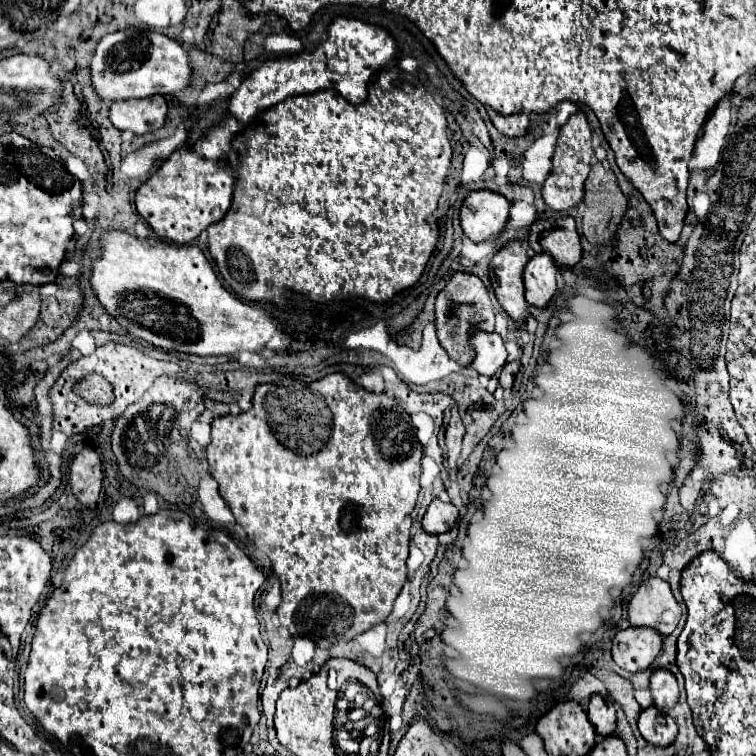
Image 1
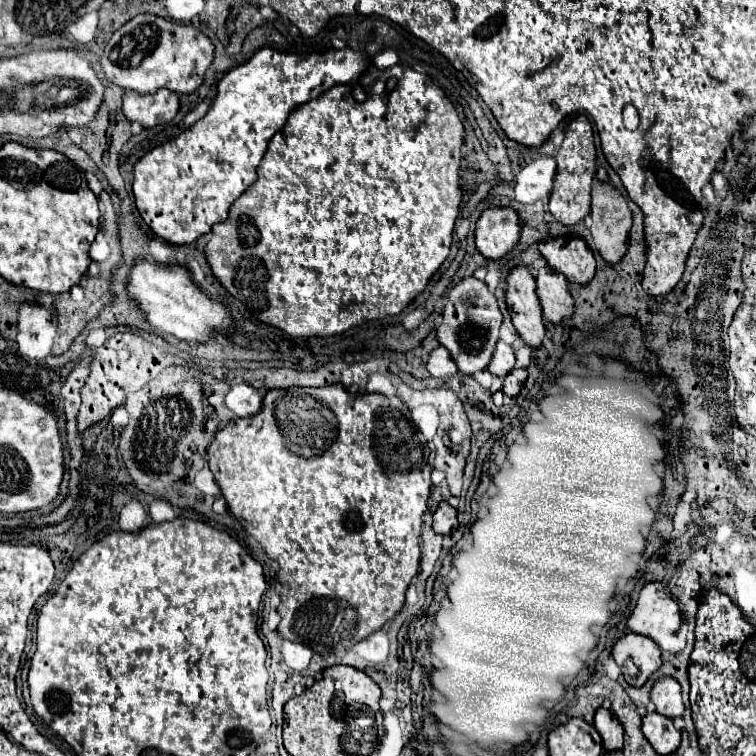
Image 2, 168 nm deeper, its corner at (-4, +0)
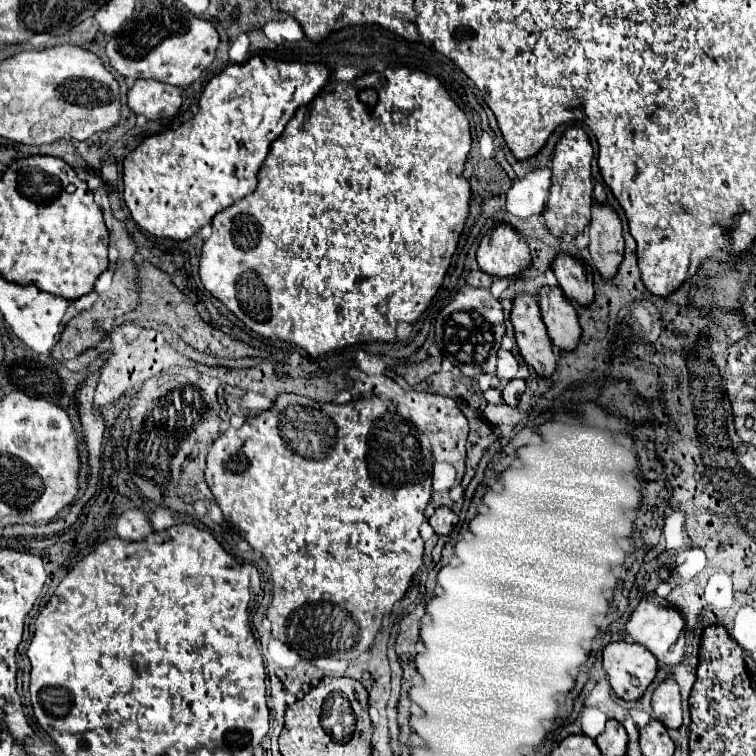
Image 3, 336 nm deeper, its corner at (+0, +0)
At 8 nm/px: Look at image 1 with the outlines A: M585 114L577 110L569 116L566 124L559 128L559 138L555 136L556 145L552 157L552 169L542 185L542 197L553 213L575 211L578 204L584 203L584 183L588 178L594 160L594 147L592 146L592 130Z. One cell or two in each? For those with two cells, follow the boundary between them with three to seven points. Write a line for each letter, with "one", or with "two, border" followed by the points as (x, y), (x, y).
A: one

